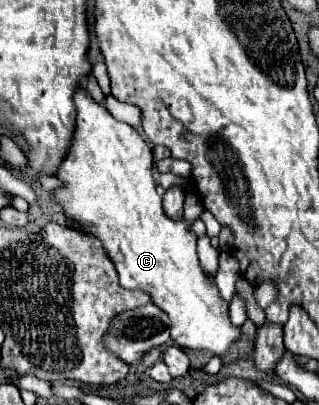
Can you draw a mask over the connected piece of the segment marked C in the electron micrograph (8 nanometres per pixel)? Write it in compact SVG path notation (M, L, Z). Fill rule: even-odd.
M83 88L75 90L75 108L77 122L71 136L71 148L61 160L55 178L61 180L61 186L51 192L51 200L57 202L63 212L79 224L83 232L89 232L101 240L105 254L115 264L119 282L127 290L141 290L151 296L151 302L159 306L171 320L171 338L177 346L209 350L217 356L227 356L229 350L243 338L241 326L235 326L229 318L229 302L221 296L217 284L201 268L195 242L197 234L191 230L191 224L199 218L203 206L199 204L197 194L187 194L187 206L181 220L173 220L163 212L161 196L155 190L153 180L153 152L143 140L143 136L129 124L115 120L91 94Z

